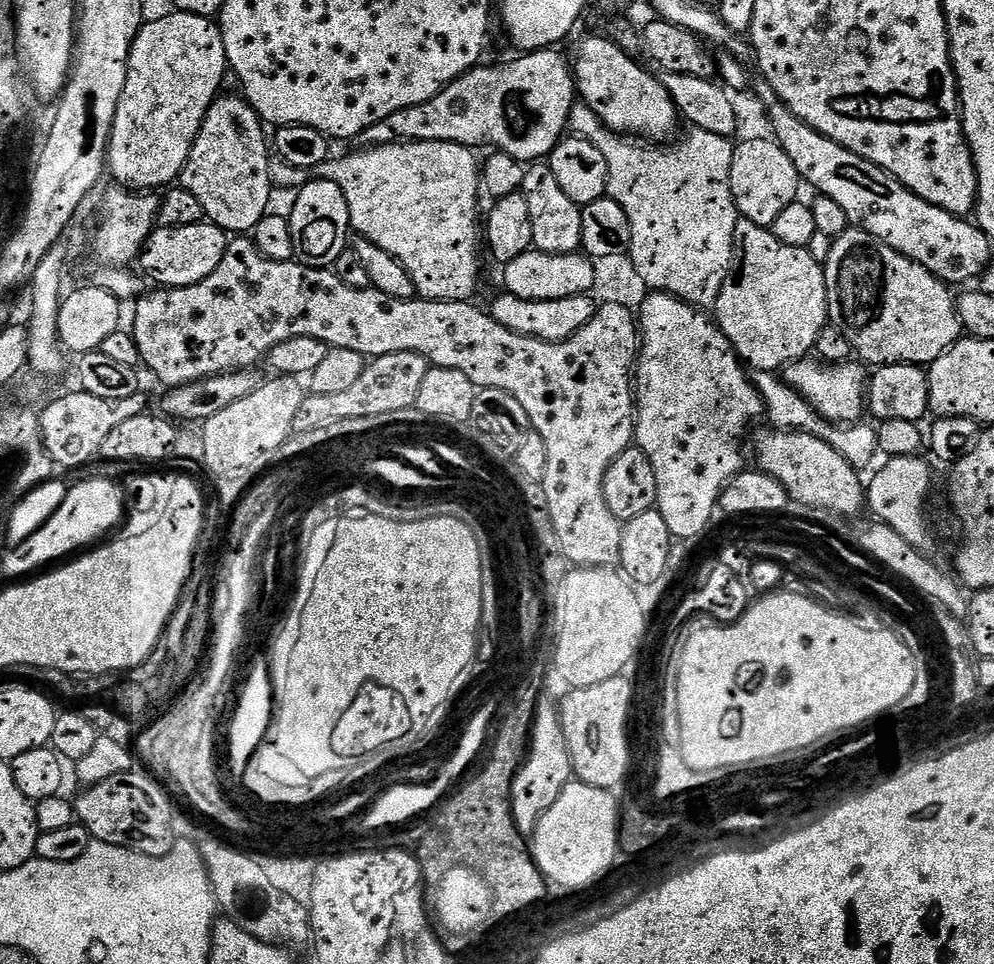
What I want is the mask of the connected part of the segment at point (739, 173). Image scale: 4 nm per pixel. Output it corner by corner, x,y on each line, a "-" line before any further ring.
767,139
744,140
735,145
730,166
730,190
734,194
736,211
743,219
771,229
774,218
801,195
802,181
790,154
786,154
775,139

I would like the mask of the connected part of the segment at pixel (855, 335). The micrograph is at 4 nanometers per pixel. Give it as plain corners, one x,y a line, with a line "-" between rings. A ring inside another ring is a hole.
849,226
844,233
835,237
830,258
822,267
828,291
828,319
838,330
842,330
842,334
846,334
846,338
850,338
853,353
865,365
931,366
937,358
946,354
946,350
950,350
961,340
962,325
960,316
956,313
957,297
953,289
930,274
926,266
898,254
898,250
886,246
861,228

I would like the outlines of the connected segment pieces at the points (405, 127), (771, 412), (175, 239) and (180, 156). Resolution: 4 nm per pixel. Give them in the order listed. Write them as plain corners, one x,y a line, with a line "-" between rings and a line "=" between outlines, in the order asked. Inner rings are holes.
555,47
537,48
535,52
524,52
517,60
509,64
496,64
493,68
477,66
464,72
446,85
434,98
422,102
418,106
406,106
402,110
394,110
390,118
383,122
374,122
358,140
364,148
375,148
395,138
400,142
425,140
426,142
454,142
455,144
489,144
489,149
505,152
521,162
543,161
562,137
569,131
568,124
572,120
572,110
578,103
576,78
569,57
556,52
=
753,371
751,378
753,386
758,390
764,403
764,416
766,420
772,423
769,425
773,429
785,432
805,432
811,436
822,438
831,448
838,450
838,454
842,454
842,458
846,458
846,462
850,462
850,466
857,470
864,470
864,467
875,456
878,456
876,428
873,425
864,424
865,422
855,424
830,423
826,418
819,416
808,405
806,398
802,398
802,394
798,394
798,390
791,388
777,373
=
211,222
178,226
177,228
157,227
148,235
148,240
144,243
144,250
140,254
138,264
139,267
144,267
145,273
143,272
143,275
149,281
152,279
154,282
153,285
166,288
189,288
206,278
210,278
210,274
214,274
214,270
218,270
218,266
228,249
229,239
229,233
=
175,10
169,13
169,16
160,16
157,20
149,19
134,38
128,55
126,86
122,86
122,98
118,98
118,110
114,114
106,168
110,176
112,172
117,185
132,190
163,189
184,171
192,143
200,133
210,106
221,95
224,72
226,76
229,71
226,46
215,19

